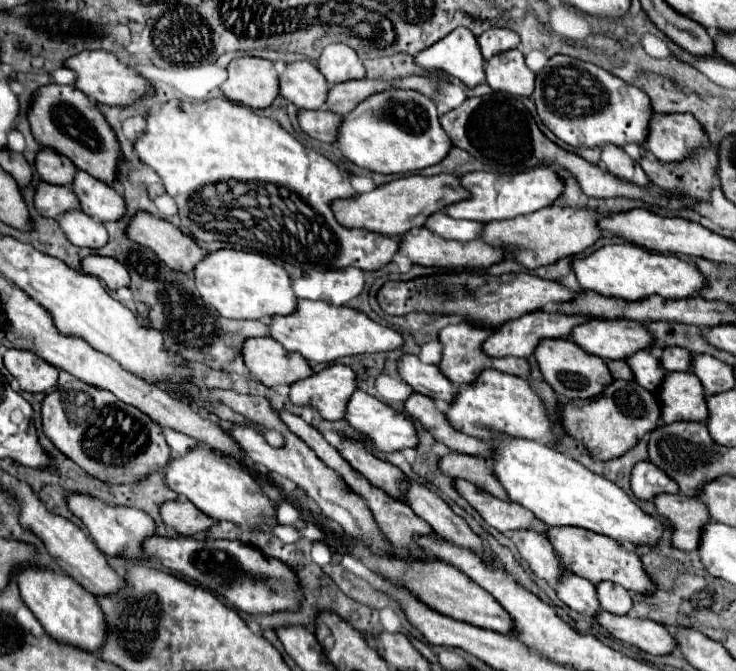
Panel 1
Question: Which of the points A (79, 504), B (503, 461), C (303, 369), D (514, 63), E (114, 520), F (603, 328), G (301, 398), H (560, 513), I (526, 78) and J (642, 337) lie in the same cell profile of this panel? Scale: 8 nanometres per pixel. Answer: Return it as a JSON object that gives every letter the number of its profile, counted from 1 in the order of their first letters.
{"A":1,"B":2,"C":3,"D":4,"E":1,"F":5,"G":6,"H":2,"I":4,"J":5}

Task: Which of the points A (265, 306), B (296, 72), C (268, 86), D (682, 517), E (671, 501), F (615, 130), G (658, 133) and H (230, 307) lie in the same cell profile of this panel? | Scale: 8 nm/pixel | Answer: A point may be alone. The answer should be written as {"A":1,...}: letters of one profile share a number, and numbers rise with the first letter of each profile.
{"A":1,"B":2,"C":3,"D":4,"E":4,"F":5,"G":6,"H":1}

